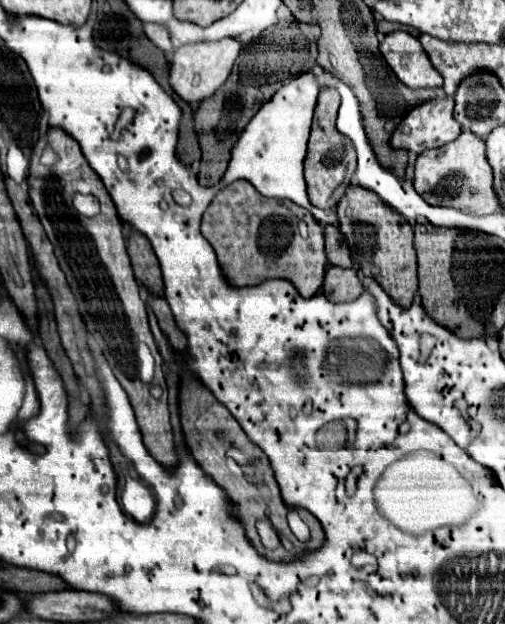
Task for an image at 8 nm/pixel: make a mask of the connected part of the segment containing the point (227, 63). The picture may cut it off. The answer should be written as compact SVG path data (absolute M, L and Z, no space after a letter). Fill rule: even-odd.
M222 38L216 42L194 42L178 48L170 58L170 84L182 100L198 104L212 96L230 76L230 70L240 54L242 44L236 38Z

